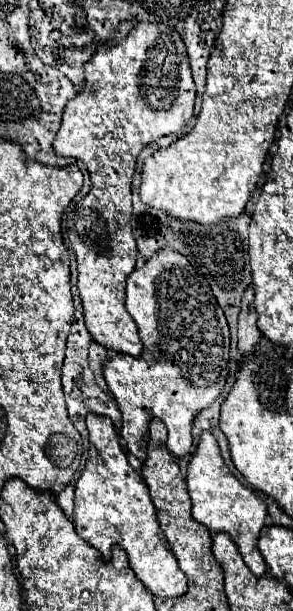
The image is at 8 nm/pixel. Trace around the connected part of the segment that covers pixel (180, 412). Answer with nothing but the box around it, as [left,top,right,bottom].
[103,249,229,461]

